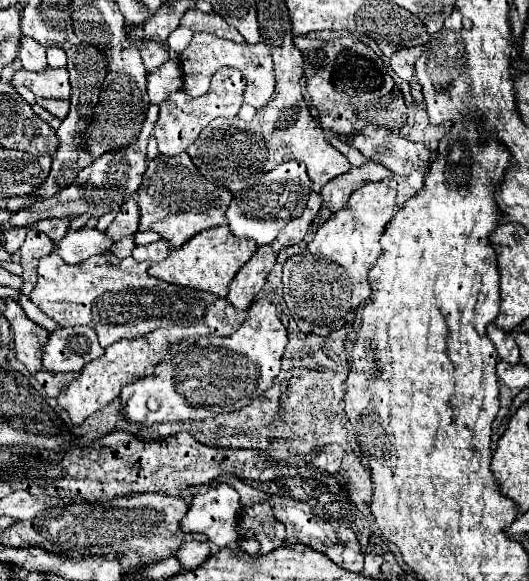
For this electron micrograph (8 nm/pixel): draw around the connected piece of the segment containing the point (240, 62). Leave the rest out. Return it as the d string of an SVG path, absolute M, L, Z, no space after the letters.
M195 33L189 47L179 55L179 61L181 61L181 69L183 69L183 91L187 91L187 95L191 95L191 97L201 97L203 93L207 93L211 75L219 69L219 65L237 67L245 75L245 79L247 79L245 103L247 105L261 109L271 101L271 97L275 93L275 71L273 71L271 51L265 43L241 45L241 43L219 39L215 35Z

